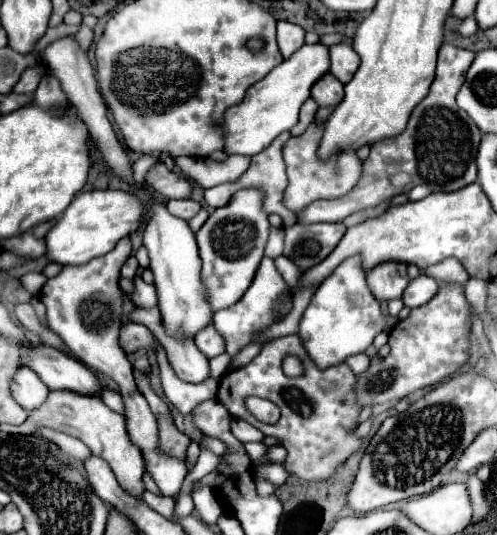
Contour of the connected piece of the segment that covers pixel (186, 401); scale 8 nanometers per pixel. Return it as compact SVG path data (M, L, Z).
M158 347L156 353L158 353L158 363L160 363L160 377L162 377L164 395L168 397L168 401L182 415L188 415L196 407L196 403L214 397L214 393L218 389L218 381L216 379L206 379L206 381L202 381L198 385L188 385L188 383L184 383L184 381L174 377L174 373L172 373L172 369L168 365L164 349Z

